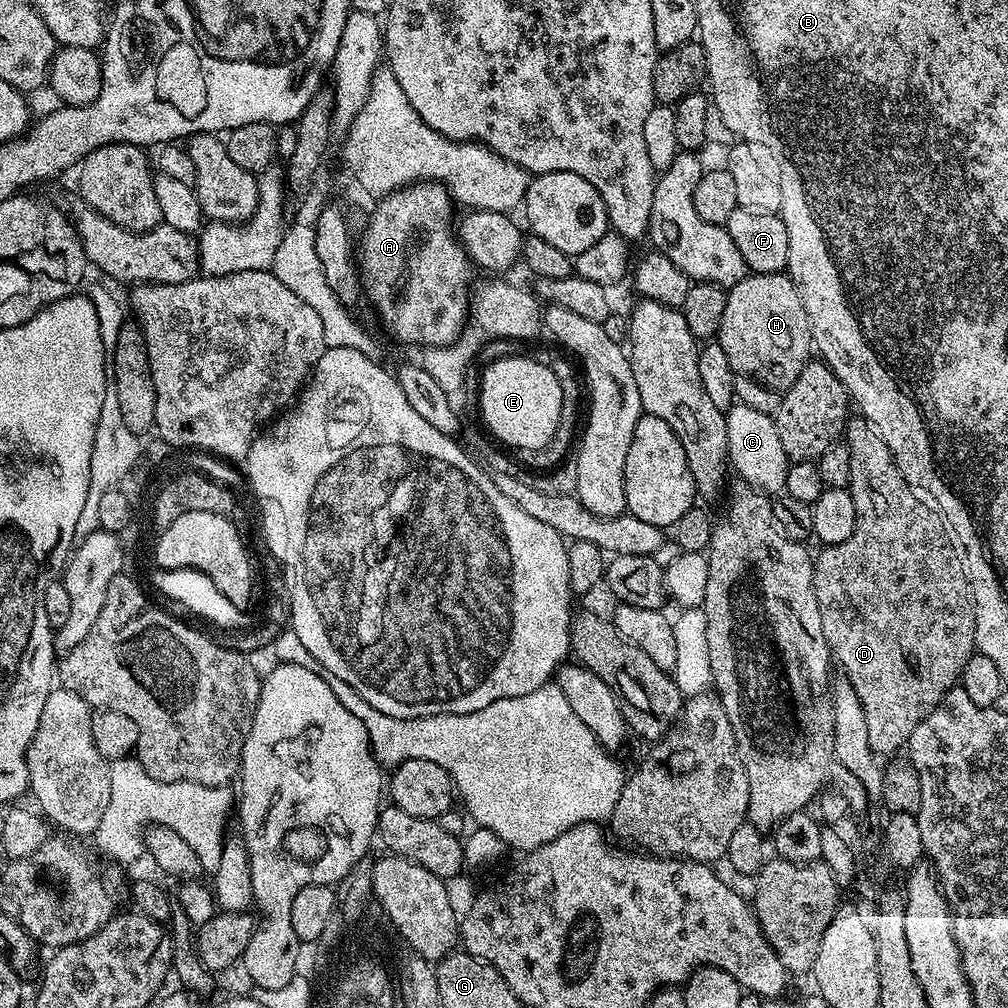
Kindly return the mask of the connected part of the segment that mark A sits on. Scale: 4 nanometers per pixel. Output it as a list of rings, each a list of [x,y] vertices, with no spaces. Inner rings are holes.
[[[422,180],[391,192],[377,204],[380,205],[371,209],[368,225],[358,236],[358,271],[363,295],[380,315],[381,326],[394,339],[404,344],[423,346],[454,343],[470,320],[470,289],[474,284],[474,268],[467,250],[458,243],[454,231],[452,195],[443,184],[435,180]]]

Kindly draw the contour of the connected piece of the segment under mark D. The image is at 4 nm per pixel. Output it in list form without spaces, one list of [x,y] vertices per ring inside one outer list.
[[[852,418],[849,419],[846,425],[846,443],[848,449],[850,450],[850,482],[848,483],[847,490],[854,498],[854,510],[856,511],[856,529],[854,534],[850,534],[850,538],[846,538],[846,542],[838,542],[837,544],[830,544],[824,547],[821,547],[818,555],[815,557],[812,569],[814,570],[814,594],[818,598],[818,610],[822,614],[822,630],[824,631],[824,637],[828,643],[829,653],[834,657],[835,663],[836,660],[840,663],[840,668],[842,671],[843,679],[846,679],[850,682],[850,686],[854,690],[854,694],[858,694],[858,702],[862,702],[862,710],[866,714],[866,735],[870,738],[870,746],[872,751],[877,754],[883,754],[883,752],[892,752],[888,754],[896,754],[896,752],[905,747],[910,738],[910,734],[914,730],[914,726],[918,726],[918,722],[922,722],[922,718],[926,718],[935,708],[944,701],[944,696],[954,687],[957,687],[960,675],[962,670],[966,666],[966,662],[972,656],[972,653],[976,651],[976,614],[973,608],[973,605],[970,603],[970,581],[966,571],[966,565],[964,562],[963,555],[954,543],[953,537],[950,535],[950,529],[947,524],[944,522],[943,516],[940,515],[939,511],[927,499],[921,498],[916,489],[910,487],[906,482],[906,478],[898,470],[896,465],[896,460],[892,456],[892,451],[886,446],[886,442],[882,442],[882,438],[876,435],[875,431],[870,427],[867,420],[863,418]]]

